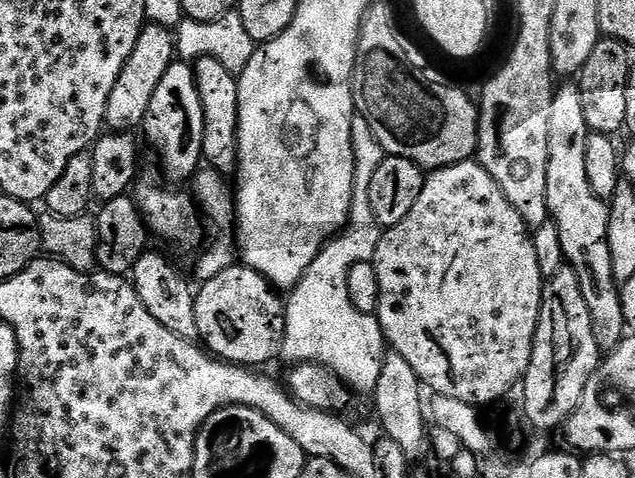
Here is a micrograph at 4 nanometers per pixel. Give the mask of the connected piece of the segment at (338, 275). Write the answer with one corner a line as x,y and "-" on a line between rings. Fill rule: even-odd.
356,115
353,119
352,143
356,173
350,222
322,248
322,252
318,254
316,261
312,261
297,287
289,292
288,318
281,358
287,359
290,365
319,363
321,367
336,373
343,383
355,392
372,393
376,389
376,383
380,381
380,371
388,344
382,335
377,315
360,313
356,305
352,305
352,297
348,297
348,273
352,265
373,260
383,233
383,228
379,227
374,219
367,191
386,154
376,141
365,116

